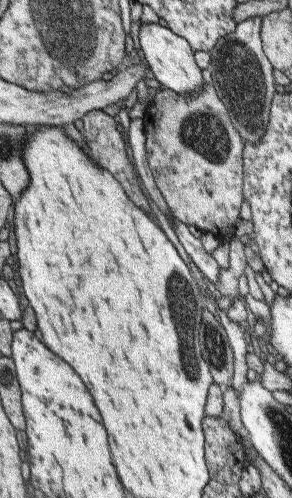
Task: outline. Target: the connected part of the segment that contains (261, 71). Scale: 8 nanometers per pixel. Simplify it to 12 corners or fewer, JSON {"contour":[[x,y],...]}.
{"contour":[[252,16],[210,49],[212,87],[255,144],[275,93]]}

